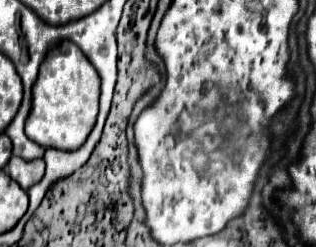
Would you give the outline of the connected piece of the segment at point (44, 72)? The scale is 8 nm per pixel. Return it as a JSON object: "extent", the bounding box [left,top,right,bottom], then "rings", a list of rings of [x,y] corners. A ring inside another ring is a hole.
{"extent":[25,39,99,151],"rings":[[[63,39],[49,49],[39,67],[39,75],[31,91],[31,111],[25,121],[25,133],[43,147],[55,147],[63,151],[79,149],[95,125],[97,105],[99,75],[95,67],[73,41]]]}

